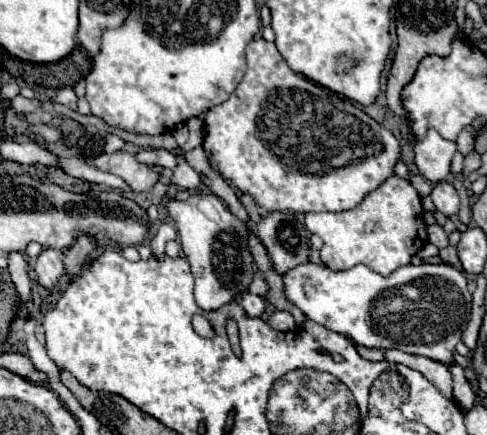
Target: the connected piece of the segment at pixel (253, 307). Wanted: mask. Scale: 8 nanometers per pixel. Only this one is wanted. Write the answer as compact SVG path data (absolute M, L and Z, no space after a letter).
M243 295L241 307L243 307L245 315L251 317L251 319L261 317L261 315L265 313L265 311L263 311L263 297L257 297L257 295Z

